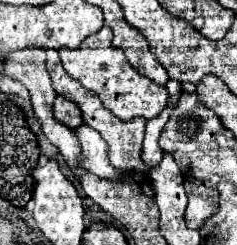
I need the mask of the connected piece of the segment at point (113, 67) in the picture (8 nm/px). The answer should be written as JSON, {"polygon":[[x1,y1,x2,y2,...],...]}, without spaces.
{"polygon":[[106,25,98,33,84,39,78,49,62,49,60,59,66,73,80,81,86,89,94,91,102,105,122,121,132,121,134,117,152,119,166,107,166,87,142,77,136,69,132,69,132,65,126,61,126,55,112,45,112,33]]}

